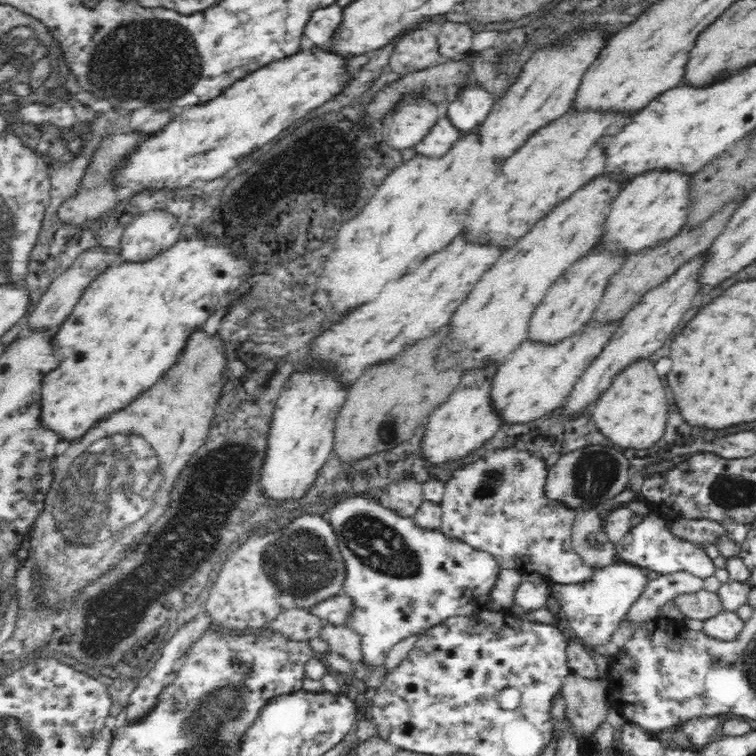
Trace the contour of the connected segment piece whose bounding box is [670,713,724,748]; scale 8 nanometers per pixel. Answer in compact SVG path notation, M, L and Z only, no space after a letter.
M720 713L702 714L702 716L688 716L686 720L680 720L674 728L670 730L682 730L684 734L693 743L693 748L700 748L701 746L708 744L710 738L716 734L716 730L723 726L724 716L720 716Z

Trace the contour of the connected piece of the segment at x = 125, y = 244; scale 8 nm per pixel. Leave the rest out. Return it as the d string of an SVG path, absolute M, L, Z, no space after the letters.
M152 210L140 214L124 230L117 253L124 262L146 262L182 238L182 226L172 213Z

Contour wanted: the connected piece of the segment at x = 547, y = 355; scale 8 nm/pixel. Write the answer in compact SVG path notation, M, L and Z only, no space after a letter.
M617 324L606 327L584 326L586 330L580 336L570 336L552 348L544 348L544 344L532 344L526 340L520 348L508 354L500 366L496 366L490 386L490 408L494 408L494 414L504 424L528 424L556 410L584 368L600 354Z

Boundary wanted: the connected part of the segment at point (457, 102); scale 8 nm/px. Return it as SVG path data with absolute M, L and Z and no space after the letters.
M477 84L465 88L453 101L442 109L444 116L458 132L466 134L481 126L493 107L493 98L488 91Z

